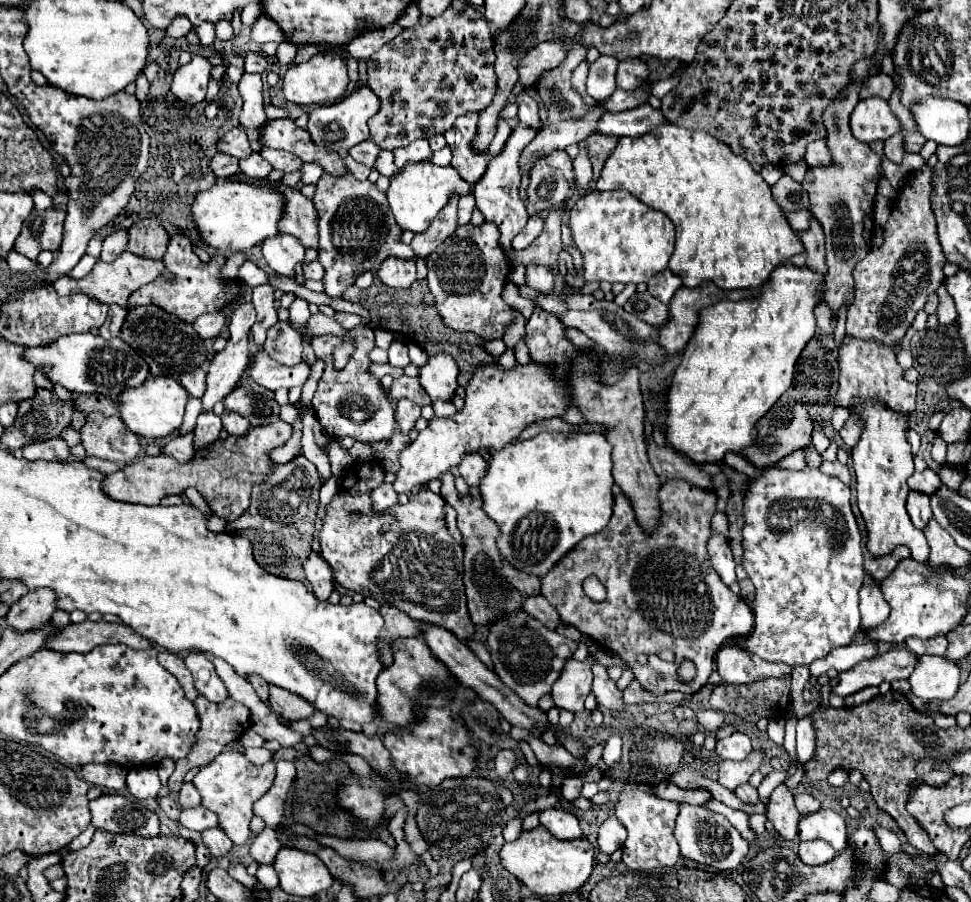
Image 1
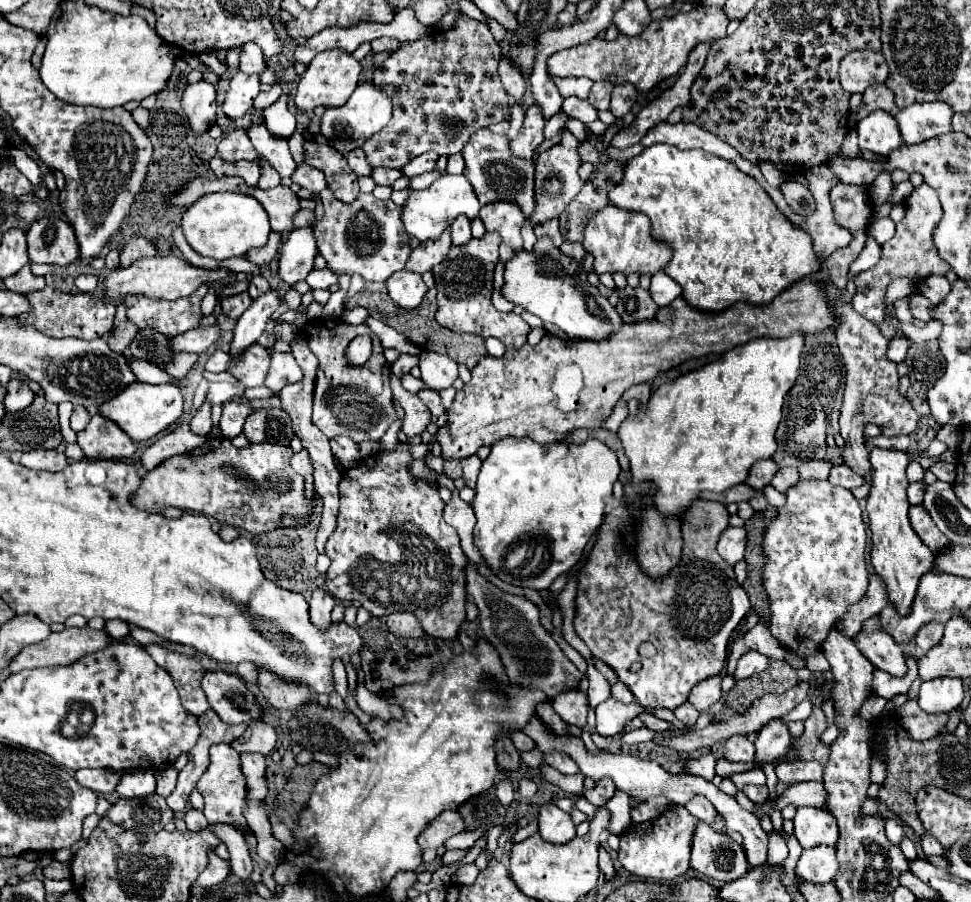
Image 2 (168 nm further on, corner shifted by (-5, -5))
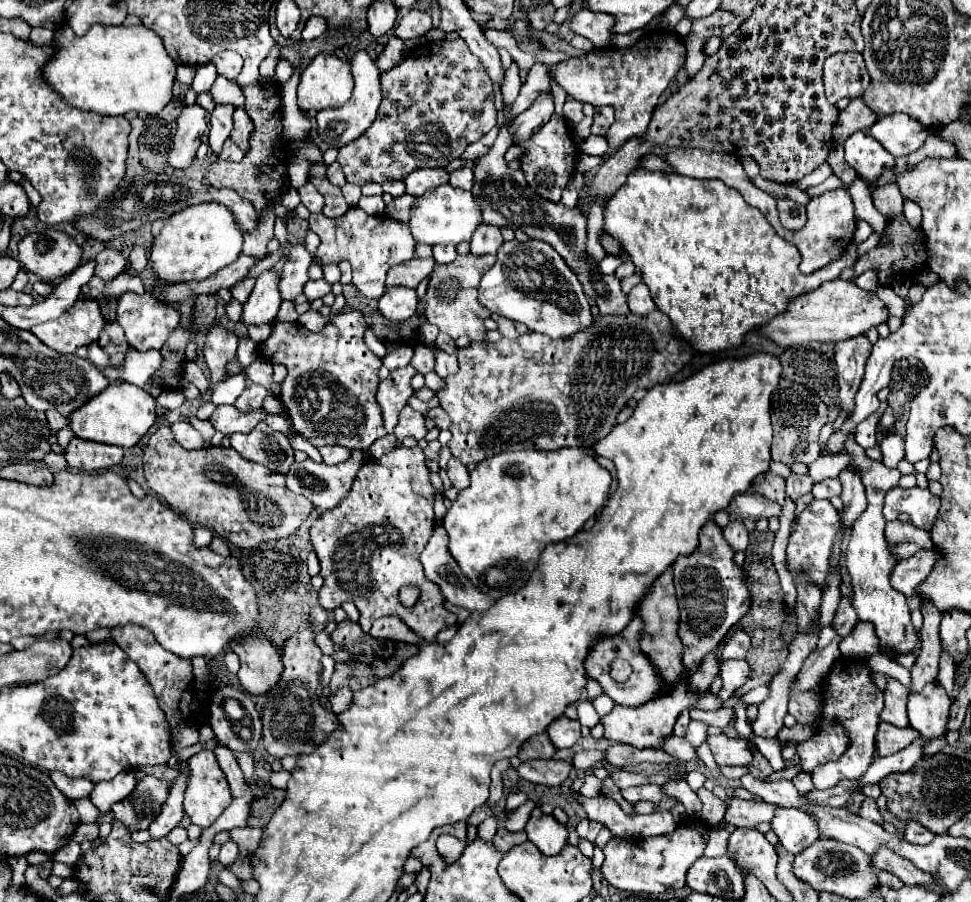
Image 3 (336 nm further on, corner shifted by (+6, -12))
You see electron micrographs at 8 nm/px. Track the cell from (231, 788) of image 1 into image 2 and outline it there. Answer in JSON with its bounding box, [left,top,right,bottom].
[196,744,246,824]

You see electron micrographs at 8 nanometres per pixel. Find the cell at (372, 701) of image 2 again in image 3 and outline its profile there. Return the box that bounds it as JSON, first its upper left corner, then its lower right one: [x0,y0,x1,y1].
[329,687,353,715]

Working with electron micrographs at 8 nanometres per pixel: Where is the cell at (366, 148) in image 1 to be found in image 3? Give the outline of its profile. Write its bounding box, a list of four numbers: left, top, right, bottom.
[327,161,345,187]

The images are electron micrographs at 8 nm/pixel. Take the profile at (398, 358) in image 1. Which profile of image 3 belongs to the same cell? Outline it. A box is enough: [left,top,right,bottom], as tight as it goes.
[377,365,415,433]

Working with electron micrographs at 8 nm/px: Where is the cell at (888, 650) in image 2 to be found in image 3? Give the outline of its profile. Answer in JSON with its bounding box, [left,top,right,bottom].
[881,677,909,727]

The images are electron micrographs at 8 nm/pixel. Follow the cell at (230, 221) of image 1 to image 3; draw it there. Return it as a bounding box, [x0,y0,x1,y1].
[151,203,245,283]

